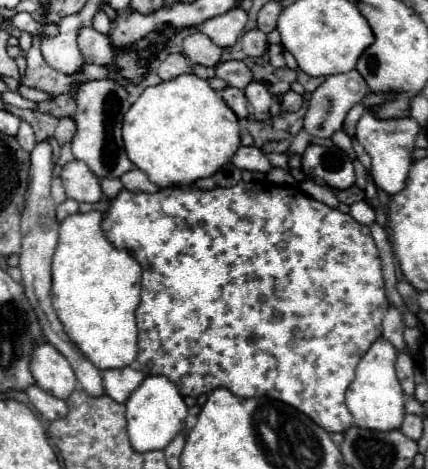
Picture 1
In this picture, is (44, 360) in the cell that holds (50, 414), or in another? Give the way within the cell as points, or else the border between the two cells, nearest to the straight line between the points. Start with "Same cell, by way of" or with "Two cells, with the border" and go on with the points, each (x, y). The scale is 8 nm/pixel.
Two cells, with the border (35, 385), (38, 385), (42, 390), (44, 390), (44, 392), (48, 392), (48, 394), (51, 394), (56, 398), (61, 398), (62, 400), (66, 401)

